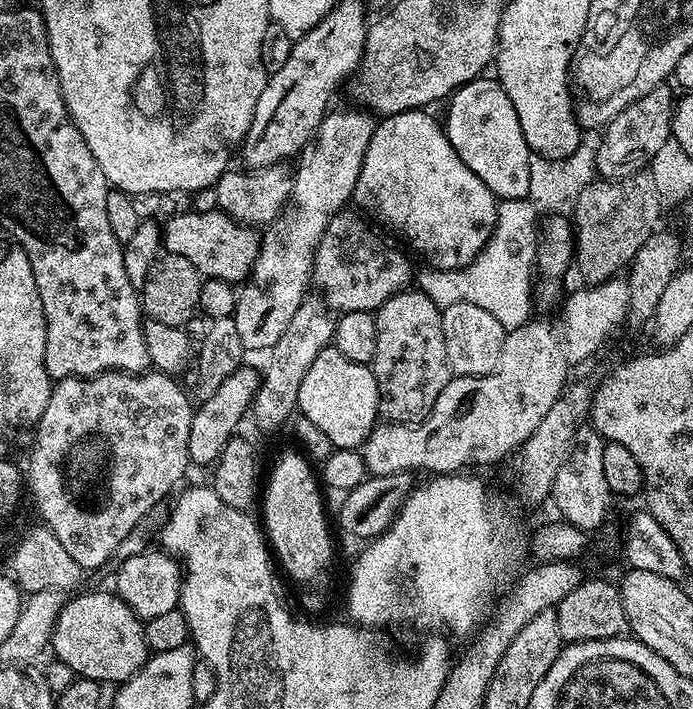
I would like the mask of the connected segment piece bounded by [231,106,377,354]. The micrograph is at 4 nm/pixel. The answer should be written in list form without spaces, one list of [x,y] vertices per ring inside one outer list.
[[[356,106],[351,107],[352,108],[344,108],[341,112],[336,112],[336,110],[329,111],[328,115],[325,116],[324,121],[318,126],[316,133],[312,135],[312,141],[300,151],[300,155],[295,161],[290,203],[284,208],[280,215],[272,221],[272,223],[268,224],[267,227],[263,229],[262,239],[260,241],[260,253],[252,267],[252,275],[249,276],[247,280],[243,281],[242,287],[237,291],[236,311],[231,315],[232,321],[238,326],[238,338],[242,338],[242,346],[244,347],[245,353],[267,353],[274,346],[274,342],[278,342],[278,338],[282,338],[282,334],[286,331],[286,326],[290,326],[290,318],[294,318],[295,312],[298,311],[298,306],[304,303],[306,299],[306,293],[304,293],[304,291],[306,291],[307,288],[310,288],[312,263],[316,260],[316,247],[320,245],[320,239],[326,230],[329,219],[333,216],[337,216],[339,212],[345,211],[347,204],[344,203],[349,203],[349,201],[352,200],[352,191],[358,182],[358,174],[362,170],[362,158],[366,158],[366,146],[370,146],[370,138],[374,134],[377,121],[374,119],[373,113],[367,110],[361,110]]]

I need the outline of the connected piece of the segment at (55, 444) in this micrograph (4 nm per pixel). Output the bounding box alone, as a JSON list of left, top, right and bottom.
[26,370,194,570]

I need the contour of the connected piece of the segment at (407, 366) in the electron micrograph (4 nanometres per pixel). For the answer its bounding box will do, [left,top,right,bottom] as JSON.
[370,290,453,424]

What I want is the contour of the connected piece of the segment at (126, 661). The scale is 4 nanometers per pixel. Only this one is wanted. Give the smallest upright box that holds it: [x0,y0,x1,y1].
[50,590,150,682]

